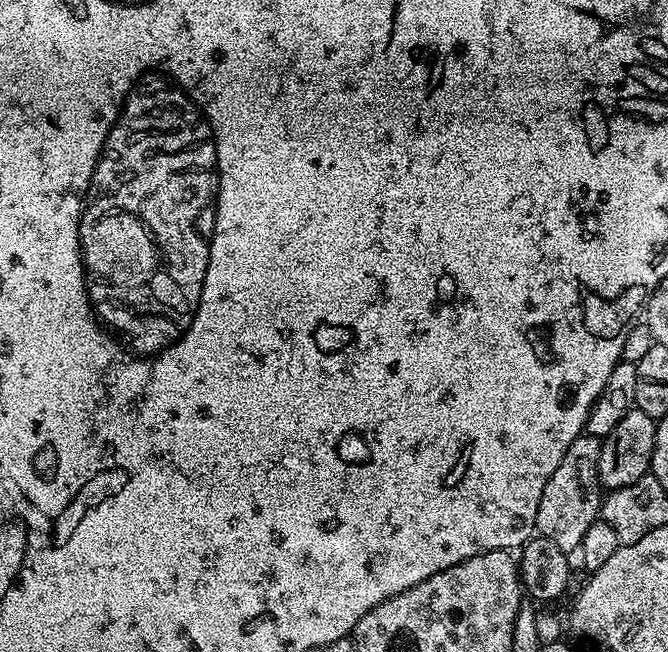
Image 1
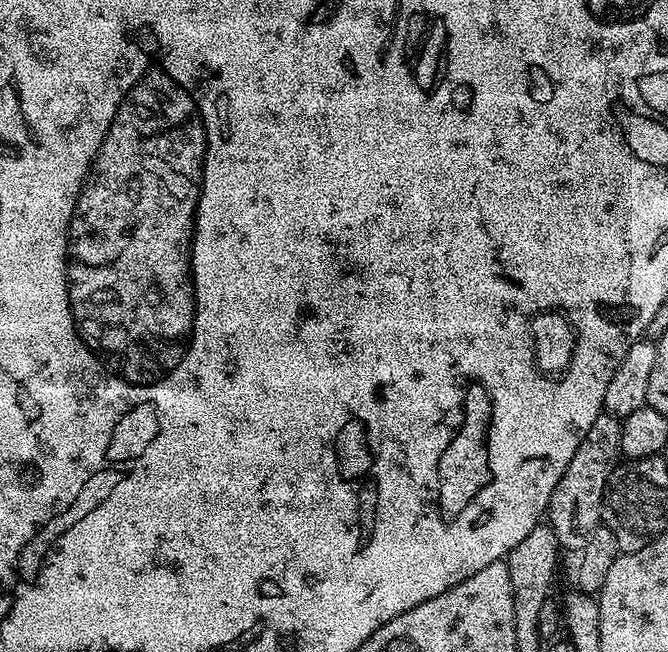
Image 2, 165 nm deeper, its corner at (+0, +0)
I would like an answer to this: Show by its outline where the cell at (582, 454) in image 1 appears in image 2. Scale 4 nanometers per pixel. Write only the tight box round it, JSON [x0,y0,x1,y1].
[546,414,622,554]

